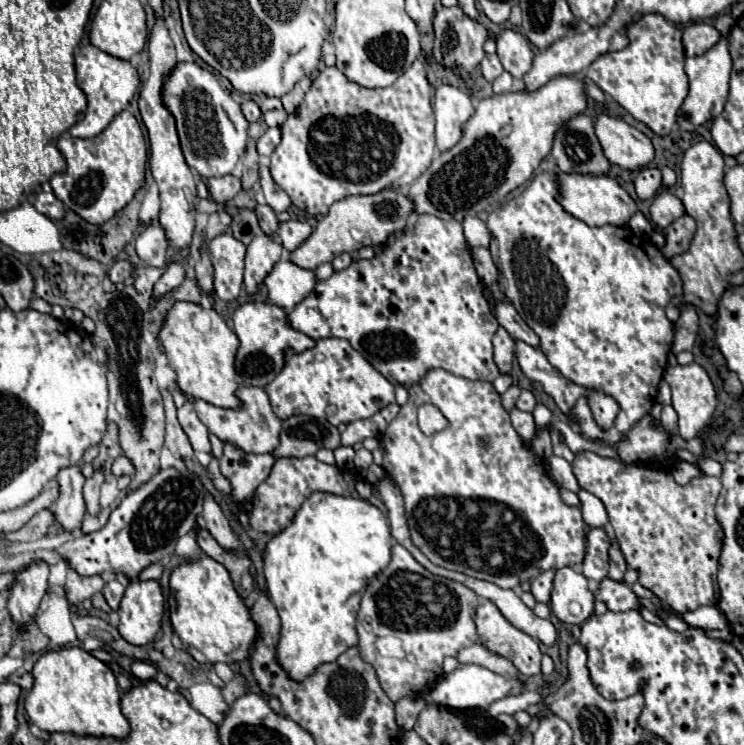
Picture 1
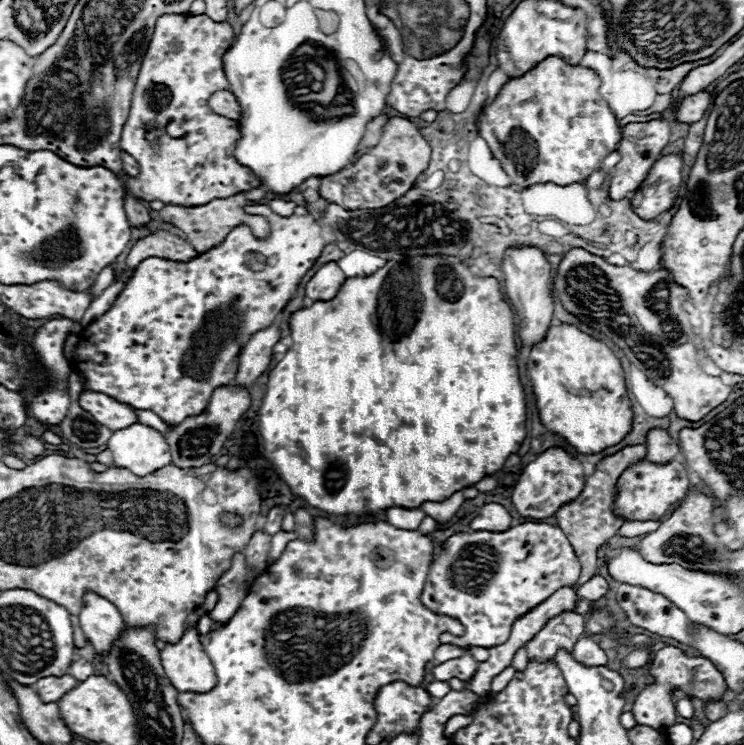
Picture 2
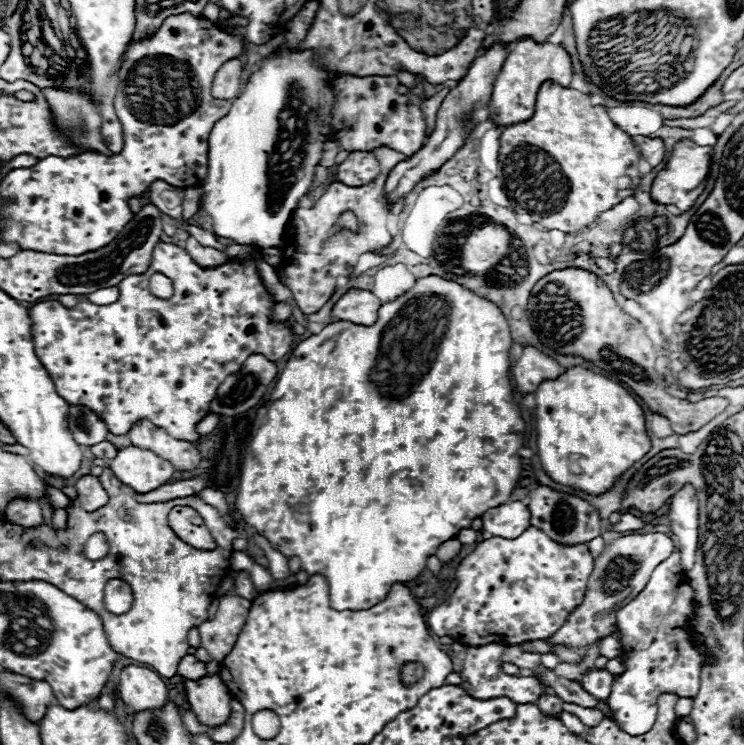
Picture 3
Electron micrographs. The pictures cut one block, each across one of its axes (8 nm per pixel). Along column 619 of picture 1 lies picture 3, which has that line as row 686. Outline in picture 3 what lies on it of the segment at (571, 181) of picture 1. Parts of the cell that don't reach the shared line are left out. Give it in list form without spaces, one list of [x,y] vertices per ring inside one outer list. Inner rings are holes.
[[[202,676],[198,680],[182,678],[190,710],[206,726],[218,726],[230,716],[232,694],[218,676]]]

